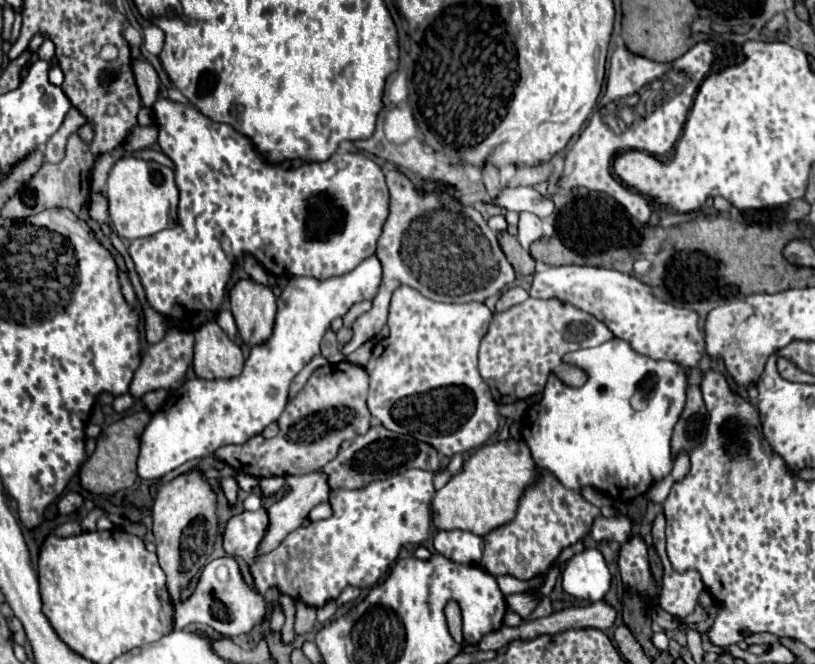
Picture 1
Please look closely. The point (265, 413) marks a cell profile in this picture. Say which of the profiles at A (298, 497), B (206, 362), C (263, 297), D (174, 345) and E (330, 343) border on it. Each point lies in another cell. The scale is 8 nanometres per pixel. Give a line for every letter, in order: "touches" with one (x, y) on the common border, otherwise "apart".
A: apart
B: touches (223, 378)
C: touches (273, 327)
D: touches (181, 384)
E: touches (322, 338)

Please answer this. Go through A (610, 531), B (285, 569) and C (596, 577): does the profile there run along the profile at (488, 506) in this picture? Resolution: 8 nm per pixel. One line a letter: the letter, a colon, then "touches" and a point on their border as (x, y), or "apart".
A: apart
B: touches (429, 509)
C: apart

